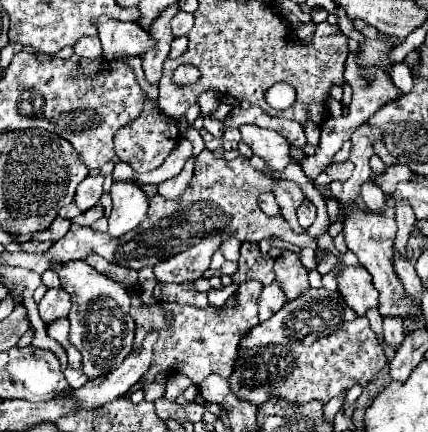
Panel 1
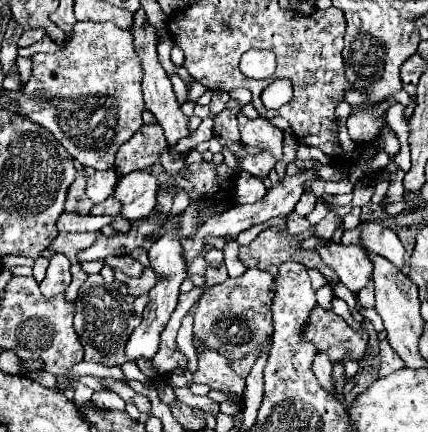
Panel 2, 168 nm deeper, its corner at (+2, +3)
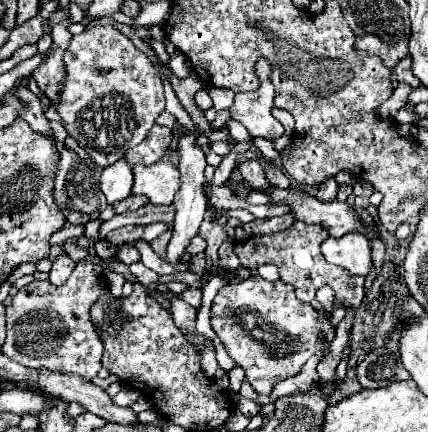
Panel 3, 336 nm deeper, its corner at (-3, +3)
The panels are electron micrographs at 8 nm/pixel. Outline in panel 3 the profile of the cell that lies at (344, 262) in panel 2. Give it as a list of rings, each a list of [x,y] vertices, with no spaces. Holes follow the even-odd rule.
[[[348,233],[340,239],[328,237],[322,243],[322,255],[328,263],[344,267],[350,275],[366,277],[372,269],[372,249],[360,233]]]

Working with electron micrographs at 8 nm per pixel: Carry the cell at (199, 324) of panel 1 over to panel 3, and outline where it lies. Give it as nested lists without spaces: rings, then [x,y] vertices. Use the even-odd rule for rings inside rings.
[[[250,275],[242,283],[228,283],[224,285],[210,307],[210,323],[214,333],[220,337],[226,353],[234,359],[236,365],[240,365],[246,373],[246,381],[260,393],[270,395],[272,387],[290,375],[296,375],[300,367],[308,361],[308,357],[316,351],[316,339],[318,335],[324,335],[328,341],[334,339],[334,329],[330,327],[328,317],[318,315],[310,303],[298,301],[292,285],[284,281],[266,281],[260,275]]]

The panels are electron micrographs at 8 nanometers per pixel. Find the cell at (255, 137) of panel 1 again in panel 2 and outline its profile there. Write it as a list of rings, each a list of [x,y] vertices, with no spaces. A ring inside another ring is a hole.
[[[241,111],[237,113],[237,119],[239,119],[241,141],[245,145],[267,149],[275,155],[275,159],[281,159],[281,155],[283,155],[283,131],[279,127],[271,125],[265,117],[249,119]]]

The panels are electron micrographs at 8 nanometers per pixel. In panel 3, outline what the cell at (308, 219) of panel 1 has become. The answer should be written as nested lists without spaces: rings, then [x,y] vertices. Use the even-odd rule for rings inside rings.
[[[328,179],[328,181],[324,181],[324,183],[318,185],[316,197],[318,197],[318,201],[334,201],[336,199],[336,191],[338,191],[336,181]]]

